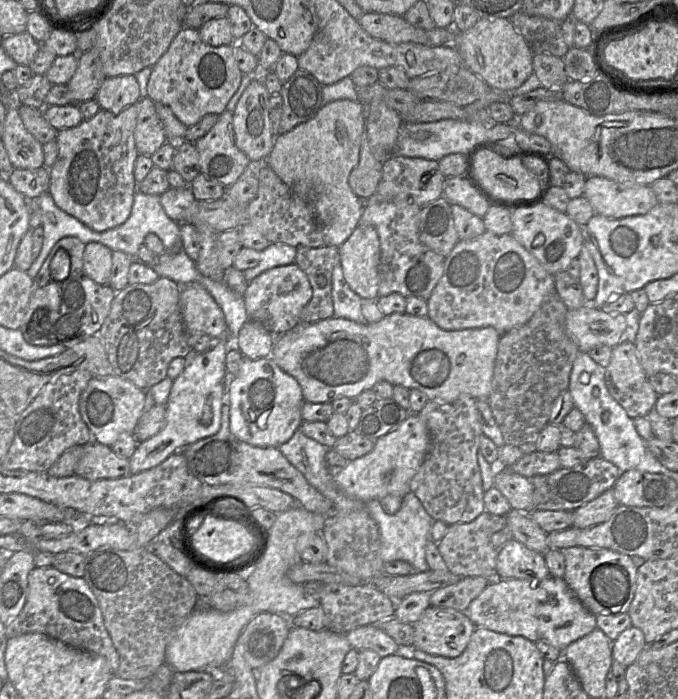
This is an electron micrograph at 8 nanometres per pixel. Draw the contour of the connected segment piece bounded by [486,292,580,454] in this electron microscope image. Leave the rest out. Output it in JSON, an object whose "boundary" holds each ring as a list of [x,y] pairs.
{"boundary":[[[557,292],[551,293],[525,324],[501,334],[495,359],[491,392],[486,399],[501,430],[505,444],[521,449],[525,454],[537,451],[541,431],[549,424],[551,408],[561,392],[569,386],[573,363],[580,350],[565,328],[568,308]]]}

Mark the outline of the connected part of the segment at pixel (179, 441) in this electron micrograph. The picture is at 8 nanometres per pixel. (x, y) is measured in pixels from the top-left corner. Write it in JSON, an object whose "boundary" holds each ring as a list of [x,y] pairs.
{"boundary":[[[230,337],[221,340],[213,349],[205,353],[190,351],[186,365],[180,375],[173,380],[165,405],[166,423],[163,429],[151,438],[139,442],[129,459],[130,475],[159,465],[167,457],[203,438],[215,435],[221,427],[221,407],[226,403],[229,374],[225,367],[225,357],[232,347]]]}

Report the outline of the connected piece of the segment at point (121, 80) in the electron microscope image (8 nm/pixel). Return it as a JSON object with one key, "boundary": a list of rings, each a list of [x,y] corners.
{"boundary":[[[134,75],[105,78],[94,99],[100,109],[119,114],[141,99],[139,84]]]}

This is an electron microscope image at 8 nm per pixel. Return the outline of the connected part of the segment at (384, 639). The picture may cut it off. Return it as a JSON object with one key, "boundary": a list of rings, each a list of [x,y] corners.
{"boundary":[[[365,625],[345,634],[352,649],[372,650],[381,657],[399,653],[400,646],[382,629]]]}

